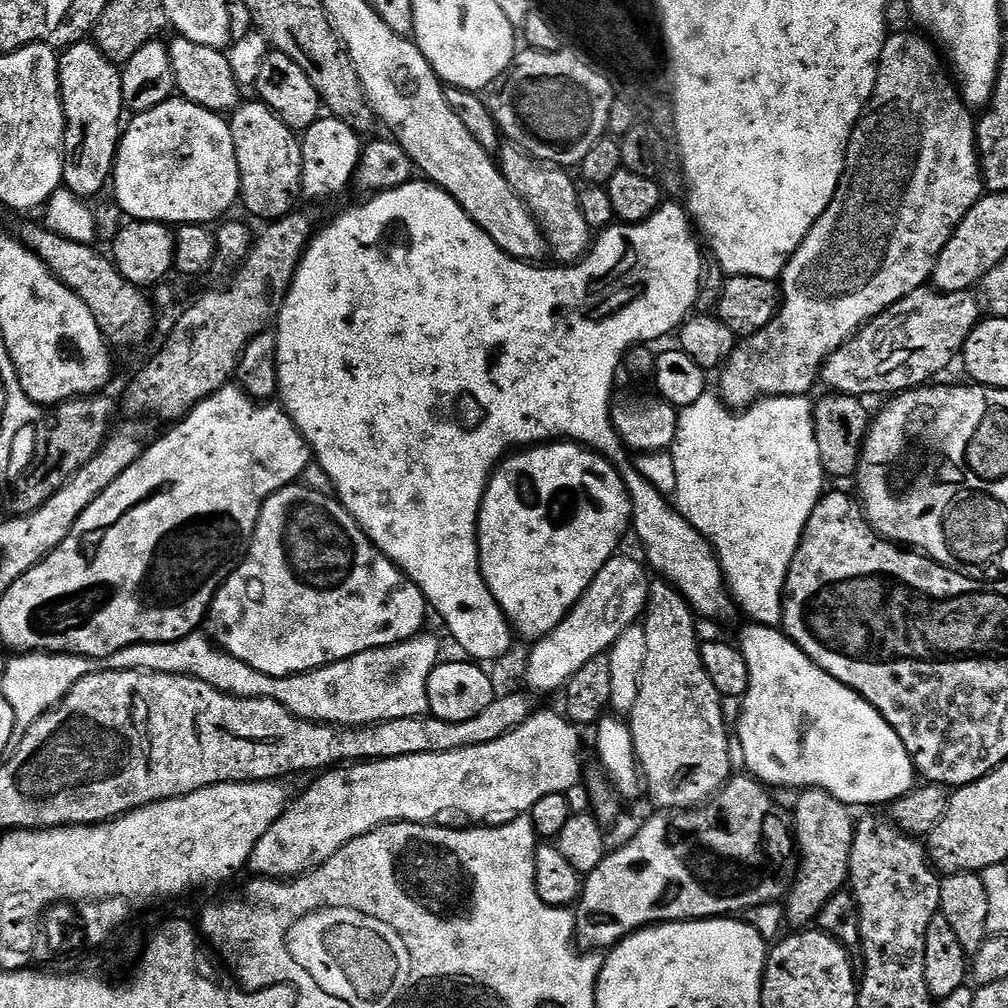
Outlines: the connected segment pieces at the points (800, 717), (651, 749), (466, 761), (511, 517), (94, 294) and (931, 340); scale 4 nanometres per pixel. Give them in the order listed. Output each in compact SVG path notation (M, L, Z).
M752 624L738 641L738 647L749 666L749 686L742 697L744 713L740 716L740 725L737 728L735 725L734 736L740 739L740 752L749 768L745 769L761 784L773 789L820 788L849 806L888 806L912 791L918 773L910 754L890 722L886 722L870 702L838 682L838 678L830 678L830 674L819 668L779 627Z
M667 582L653 583L648 590L648 607L644 609L642 625L646 634L646 660L642 670L638 698L630 713L630 727L636 762L646 785L646 796L660 810L699 808L708 803L733 775L732 752L728 749L730 724L724 721L721 694L715 689L710 674L703 666L700 653L702 640L696 637L697 613L692 611L688 600Z
M540 710L533 711L532 716L526 718L526 722L522 722L514 730L510 730L510 734L506 734L494 742L486 742L486 746L466 746L466 750L450 750L446 754L410 754L402 758L352 762L347 766L333 767L331 770L317 775L313 780L316 781L297 800L295 797L289 803L286 811L278 818L278 822L274 822L274 826L270 826L270 830L266 830L266 834L262 834L262 838L258 838L258 846L254 846L254 850L248 859L248 868L260 875L257 877L284 882L289 878L299 878L311 873L324 865L330 858L334 858L334 854L338 854L338 850L342 850L342 846L354 842L354 838L358 838L370 830L382 827L383 824L426 824L435 821L435 816L440 816L443 812L461 812L464 816L473 816L476 819L473 821L483 822L488 826L499 826L508 824L511 820L517 820L519 816L528 814L532 807L535 806L535 803L541 801L545 796L562 792L560 785L552 784L552 716L550 713L540 712Z
M549 442L539 446L528 446L515 454L509 455L507 459L496 465L496 471L488 480L488 488L484 492L484 501L480 507L480 523L478 525L478 543L480 545L480 572L487 588L494 594L499 602L504 615L507 616L513 629L521 636L535 642L540 640L546 633L552 632L568 615L573 606L584 597L584 591L594 582L598 570L606 566L606 562L617 555L620 539L624 531L629 531L632 522L632 500L628 496L628 487L615 464L591 448L575 442Z
M40 222L26 225L18 232L18 236L71 292L86 302L90 314L94 314L94 322L98 322L109 345L136 348L147 342L156 324L156 316L152 313L153 301L144 297L147 296L145 289L128 282L107 255L104 257L102 253L95 252L95 247L70 242Z
M925 286L876 316L824 360L820 380L840 395L892 396L927 385L964 351L966 338L982 319L980 304L967 292L937 292Z

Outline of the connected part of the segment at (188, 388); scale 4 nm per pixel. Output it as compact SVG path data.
M293 210L289 212L288 215L282 216L278 220L271 221L271 223L265 227L268 229L266 229L261 236L259 233L259 235L255 237L252 249L248 252L248 256L244 259L243 264L239 265L239 267L235 269L236 277L233 278L232 285L230 285L229 288L216 288L213 292L202 293L201 296L198 297L197 300L194 301L193 304L177 318L176 325L173 326L172 333L169 334L168 341L164 344L164 349L162 349L161 352L149 362L148 366L142 372L137 374L136 381L129 386L128 393L124 396L124 404L122 400L123 411L125 408L125 410L132 415L130 417L138 418L134 416L161 416L164 420L172 420L168 422L179 422L183 420L197 404L203 402L205 398L214 395L214 393L216 393L220 388L229 387L230 381L236 375L236 367L240 361L240 352L242 350L246 350L248 343L250 343L250 341L252 341L258 333L265 331L265 329L267 329L269 325L275 321L276 317L279 316L282 306L284 305L286 294L292 285L294 274L300 265L300 260L304 257L304 252L308 248L308 243L312 240L314 235L314 227L312 228L312 216L308 212L300 211L301 210Z

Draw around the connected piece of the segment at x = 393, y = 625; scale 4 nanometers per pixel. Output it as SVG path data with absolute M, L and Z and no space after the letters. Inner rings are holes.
M297 482L275 492L262 506L256 532L248 546L248 554L240 561L240 565L232 572L228 581L216 591L216 597L212 600L212 607L209 608L206 617L206 628L211 639L225 652L238 658L238 662L246 662L246 666L267 676L297 676L299 672L313 672L315 668L325 668L328 664L342 662L366 650L389 648L391 644L401 644L404 640L410 640L423 629L420 627L424 624L424 615L429 615L429 612L430 605L424 599L420 587L414 581L406 579L404 573L376 549L372 539L360 529L359 522L345 510L339 499L318 494L305 488L303 483Z

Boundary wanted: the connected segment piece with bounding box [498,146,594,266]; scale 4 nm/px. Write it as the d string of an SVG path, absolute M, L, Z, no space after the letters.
M515 146L501 147L498 163L500 173L506 178L506 182L510 182L514 194L518 194L520 201L536 219L536 225L540 227L540 233L548 244L549 253L553 257L556 255L560 259L557 261L564 266L583 260L594 243L594 231L582 216L577 181L572 181L565 169L559 166L542 166L540 161L533 160Z

